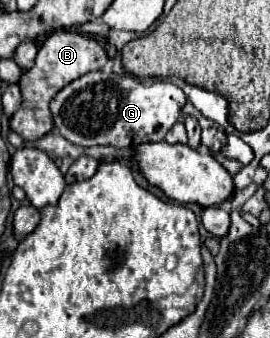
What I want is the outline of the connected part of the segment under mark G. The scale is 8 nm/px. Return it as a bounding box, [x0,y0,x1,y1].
[51,70,185,150]

